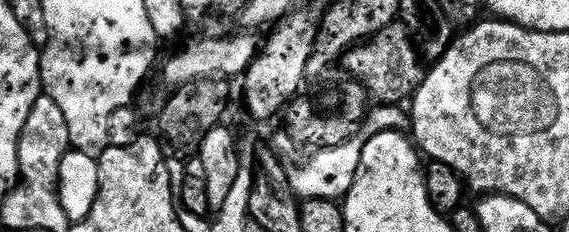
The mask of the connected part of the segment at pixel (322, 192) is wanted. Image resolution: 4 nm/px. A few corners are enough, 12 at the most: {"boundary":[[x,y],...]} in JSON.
{"boundary":[[399,105],[369,109],[359,135],[290,168],[302,200],[341,201],[354,185],[365,141],[407,131]]}

